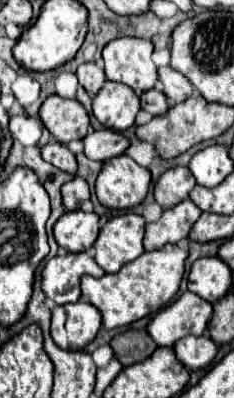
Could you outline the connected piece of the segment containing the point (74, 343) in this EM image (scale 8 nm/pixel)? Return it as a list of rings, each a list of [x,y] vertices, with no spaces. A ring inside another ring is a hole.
[[[87,302],[53,308],[51,336],[63,350],[83,350],[101,328],[101,312]]]

